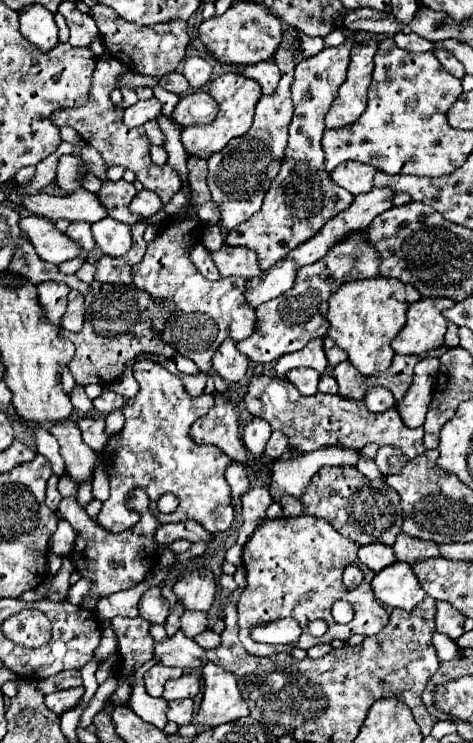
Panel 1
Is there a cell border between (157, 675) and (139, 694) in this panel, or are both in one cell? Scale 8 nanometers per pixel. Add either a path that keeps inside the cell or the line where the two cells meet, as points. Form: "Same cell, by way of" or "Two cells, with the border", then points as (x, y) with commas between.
Two cells, with the border (159, 663), (154, 664), (154, 666), (152, 666), (143, 675), (143, 687), (145, 687), (146, 692), (150, 694), (150, 696), (162, 697)

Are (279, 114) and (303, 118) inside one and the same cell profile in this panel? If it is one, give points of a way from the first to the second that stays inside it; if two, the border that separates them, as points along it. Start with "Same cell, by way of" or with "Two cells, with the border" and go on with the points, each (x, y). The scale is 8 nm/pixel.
Two cells, with the border (280, 170), (289, 138), (288, 128), (294, 113), (291, 87), (294, 81), (295, 67), (299, 62)

